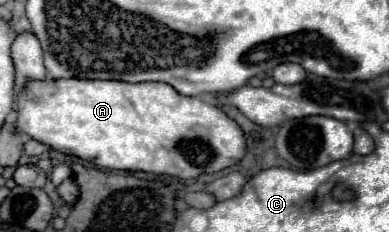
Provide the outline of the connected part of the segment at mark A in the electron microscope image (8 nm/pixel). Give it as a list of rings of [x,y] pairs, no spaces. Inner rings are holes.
[[[42,80],[42,82],[34,82],[26,88],[24,94],[18,94],[18,104],[20,104],[20,116],[18,116],[18,128],[26,134],[30,134],[34,140],[48,144],[50,148],[62,152],[62,154],[70,154],[70,156],[78,156],[82,160],[90,160],[96,166],[108,168],[108,170],[132,170],[132,172],[154,172],[154,174],[168,174],[168,176],[176,176],[176,178],[198,178],[202,174],[216,174],[222,172],[234,164],[238,164],[244,156],[246,156],[246,136],[244,130],[226,116],[224,110],[220,110],[214,104],[208,104],[200,98],[194,96],[180,96],[174,88],[170,88],[168,84],[162,82],[140,82],[140,84],[128,84],[128,82],[114,82],[114,80]]]

